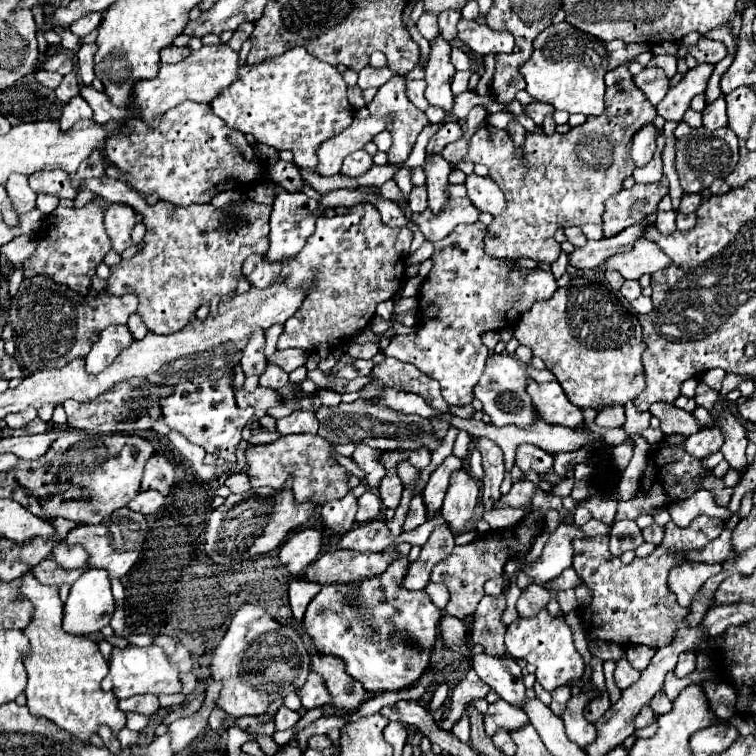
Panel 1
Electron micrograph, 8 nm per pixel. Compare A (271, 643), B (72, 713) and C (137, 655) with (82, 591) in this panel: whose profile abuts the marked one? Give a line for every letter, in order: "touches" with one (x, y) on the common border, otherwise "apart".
A: apart
B: touches (66, 630)
C: apart

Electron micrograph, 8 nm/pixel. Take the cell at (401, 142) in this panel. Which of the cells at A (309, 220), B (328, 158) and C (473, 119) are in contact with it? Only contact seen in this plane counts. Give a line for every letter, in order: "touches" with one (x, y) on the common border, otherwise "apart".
A: apart
B: touches (383, 116)
C: apart

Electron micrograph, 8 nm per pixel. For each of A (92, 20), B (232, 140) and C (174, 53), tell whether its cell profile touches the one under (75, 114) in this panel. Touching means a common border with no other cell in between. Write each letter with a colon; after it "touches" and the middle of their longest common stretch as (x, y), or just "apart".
A: apart
B: touches (87, 104)
C: apart

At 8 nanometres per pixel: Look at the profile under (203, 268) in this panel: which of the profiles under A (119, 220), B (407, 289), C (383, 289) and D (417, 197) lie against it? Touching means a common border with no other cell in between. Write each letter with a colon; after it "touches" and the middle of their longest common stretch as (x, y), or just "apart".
A: touches (125, 204)
B: apart
C: touches (245, 259)
D: apart

